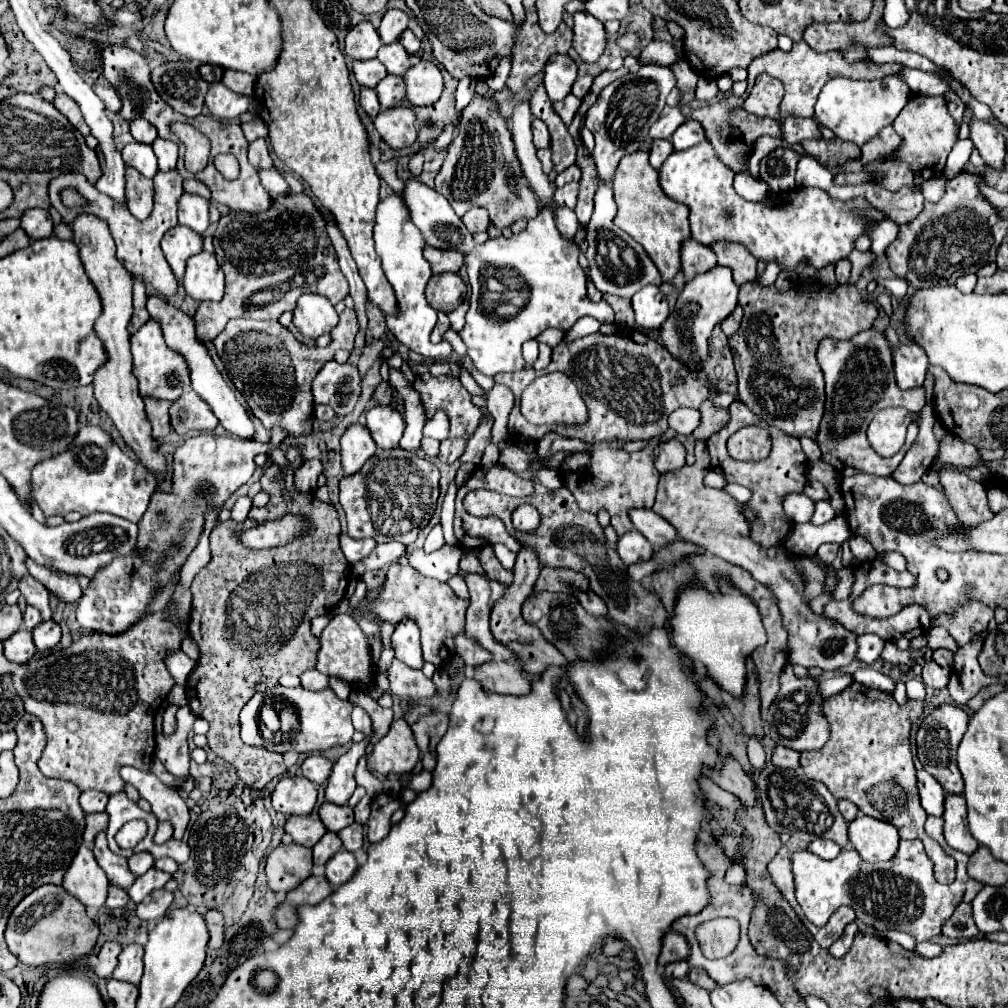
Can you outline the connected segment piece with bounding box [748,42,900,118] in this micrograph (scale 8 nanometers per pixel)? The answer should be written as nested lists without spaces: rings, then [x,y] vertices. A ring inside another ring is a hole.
[[[796,42],[790,52],[782,52],[782,50],[776,48],[776,50],[764,54],[764,56],[758,56],[756,60],[752,60],[752,64],[748,66],[748,88],[752,88],[752,82],[762,72],[772,74],[772,76],[782,76],[780,80],[784,84],[785,94],[780,104],[781,118],[785,118],[788,115],[813,118],[816,98],[818,98],[822,86],[830,78],[846,76],[846,78],[852,78],[852,80],[876,80],[876,78],[890,76],[892,72],[898,72],[898,68],[900,68],[900,64],[876,65],[865,62],[856,63],[856,66],[848,66],[839,51],[833,50],[818,53],[814,52],[812,48],[808,48],[806,42]]]

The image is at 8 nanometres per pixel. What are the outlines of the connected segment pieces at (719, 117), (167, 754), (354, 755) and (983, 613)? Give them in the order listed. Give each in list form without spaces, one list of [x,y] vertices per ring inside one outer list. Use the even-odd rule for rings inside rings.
[[[728,96],[716,104],[706,104],[702,108],[696,108],[692,112],[692,118],[698,120],[704,128],[704,136],[706,140],[714,146],[716,154],[720,156],[720,160],[730,166],[734,172],[744,172],[748,168],[748,158],[752,156],[754,152],[754,144],[760,136],[764,134],[770,134],[774,138],[780,138],[780,128],[778,128],[778,122],[774,118],[768,118],[768,116],[756,116],[756,114],[750,114],[746,112],[742,106],[732,114],[730,108],[732,106],[740,106],[740,100],[738,96]]]
[[[188,706],[180,708],[176,716],[178,716],[176,730],[170,736],[160,734],[156,738],[156,742],[158,742],[158,746],[156,746],[156,758],[174,776],[188,776],[188,768],[190,768],[188,734],[192,730],[192,724],[194,724],[196,716],[192,714],[192,710]]]
[[[370,738],[352,744],[352,748],[340,756],[340,760],[334,764],[332,774],[328,778],[328,786],[326,786],[326,800],[332,804],[346,804],[350,800],[350,796],[356,790],[356,780],[354,780],[354,770],[358,760],[366,754],[366,746],[368,746]]]
[[[970,602],[960,608],[954,616],[940,616],[932,620],[932,626],[944,626],[959,646],[967,644],[972,636],[984,632],[990,620],[994,618],[994,610],[982,602]]]

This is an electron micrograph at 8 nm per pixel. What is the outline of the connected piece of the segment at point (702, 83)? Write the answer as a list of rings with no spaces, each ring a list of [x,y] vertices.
[[[700,76],[698,78],[698,84],[694,88],[694,96],[698,100],[703,100],[703,98],[715,97],[720,90],[716,86],[716,80],[708,80],[706,76]]]

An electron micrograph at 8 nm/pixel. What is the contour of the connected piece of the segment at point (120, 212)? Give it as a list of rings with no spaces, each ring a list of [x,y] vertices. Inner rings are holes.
[[[178,170],[156,172],[156,176],[154,176],[154,210],[146,220],[136,220],[124,204],[116,204],[116,200],[104,196],[102,192],[96,192],[96,188],[92,184],[88,184],[88,180],[82,174],[60,174],[58,178],[54,178],[50,182],[50,200],[52,200],[52,206],[60,212],[62,221],[70,225],[76,216],[84,210],[86,213],[94,214],[106,220],[116,244],[116,256],[124,268],[130,274],[140,276],[144,282],[152,284],[166,298],[170,298],[178,292],[178,280],[176,280],[174,272],[168,268],[168,262],[160,250],[160,240],[166,234],[166,230],[170,230],[172,226],[178,224],[176,210],[178,210],[178,198],[182,194],[184,194],[182,176],[178,174]],[[64,188],[76,188],[86,198],[86,206],[84,208],[64,208],[62,198],[60,198],[60,192]]]

